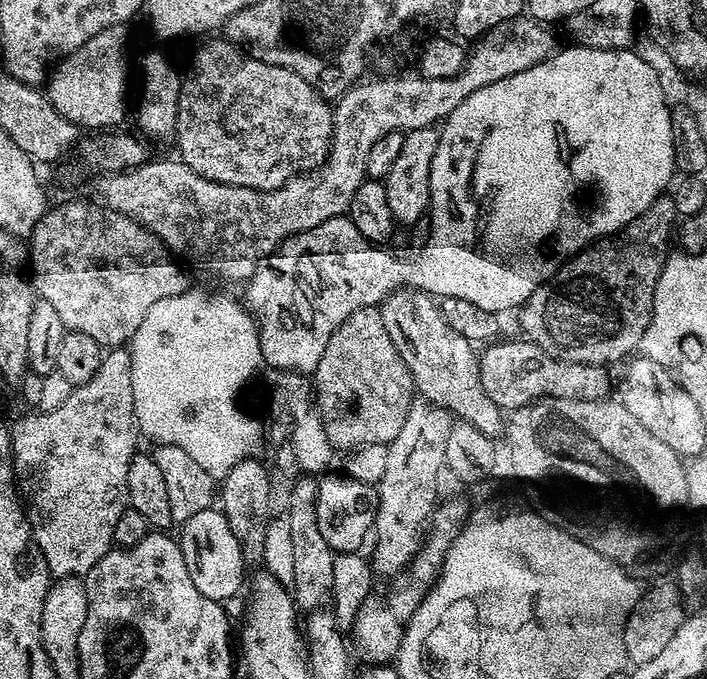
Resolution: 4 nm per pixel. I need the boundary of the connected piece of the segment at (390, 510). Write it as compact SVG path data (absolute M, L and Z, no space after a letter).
M413 399L406 422L402 422L402 430L398 430L398 438L388 445L386 474L382 474L378 485L380 501L374 525L376 545L370 555L370 563L379 575L381 572L387 578L395 578L416 557L422 543L420 523L431 517L438 503L436 491L440 488L440 471L443 473L446 468L446 438L450 438L453 423L454 417L447 409L430 400Z

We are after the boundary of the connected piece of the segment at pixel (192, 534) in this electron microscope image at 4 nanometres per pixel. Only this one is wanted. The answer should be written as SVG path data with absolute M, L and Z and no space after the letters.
M215 507L202 510L202 514L194 514L194 518L185 522L179 531L178 543L182 550L182 558L186 558L186 570L190 570L194 586L198 586L198 594L221 602L235 597L243 584L245 587L246 565L238 539L234 538L223 512Z

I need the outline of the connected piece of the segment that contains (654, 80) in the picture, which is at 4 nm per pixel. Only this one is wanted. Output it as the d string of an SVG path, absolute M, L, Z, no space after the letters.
M561 47L541 64L530 66L518 74L510 74L498 82L490 82L490 86L482 86L482 90L474 90L466 102L458 106L458 110L448 115L439 129L438 150L434 150L434 162L430 166L431 210L444 208L444 212L448 212L448 208L456 208L456 212L460 212L460 208L480 208L480 212L484 212L484 220L488 220L488 224L484 224L484 244L480 244L476 252L468 248L468 228L464 228L464 220L452 220L452 224L448 224L448 240L452 240L452 248L448 248L448 264L452 264L452 276L448 276L448 296L466 298L466 302L474 302L474 306L482 306L482 310L497 314L504 314L507 308L519 309L526 298L534 294L538 285L556 271L565 257L601 238L615 236L630 222L634 222L634 218L641 216L659 196L665 195L666 189L673 183L677 169L671 136L670 104L664 101L664 88L660 85L659 74L636 50L571 47Z

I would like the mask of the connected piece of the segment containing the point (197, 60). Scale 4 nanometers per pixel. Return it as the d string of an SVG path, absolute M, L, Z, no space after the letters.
M227 38L221 40L212 40L209 44L204 44L192 56L192 65L188 68L188 77L179 81L179 92L177 94L177 126L174 148L177 148L179 159L187 168L194 170L207 180L213 180L219 184L229 184L239 188L253 188L259 192L273 192L275 188L282 187L286 182L290 182L301 174L307 174L314 168L320 167L325 158L328 157L328 151L332 145L332 114L334 111L331 103L320 97L321 89L315 84L306 82L294 70L286 70L282 66L274 66L262 62L258 58L248 55L243 48L232 43Z

